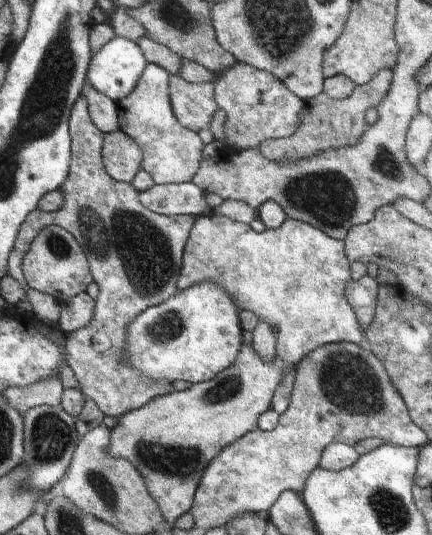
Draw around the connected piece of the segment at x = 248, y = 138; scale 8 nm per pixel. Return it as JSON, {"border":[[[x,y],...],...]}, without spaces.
{"border":[[[238,63],[217,75],[213,82],[216,104],[227,116],[226,148],[256,149],[268,139],[289,137],[296,132],[305,110],[305,101],[292,94],[272,73]]]}

